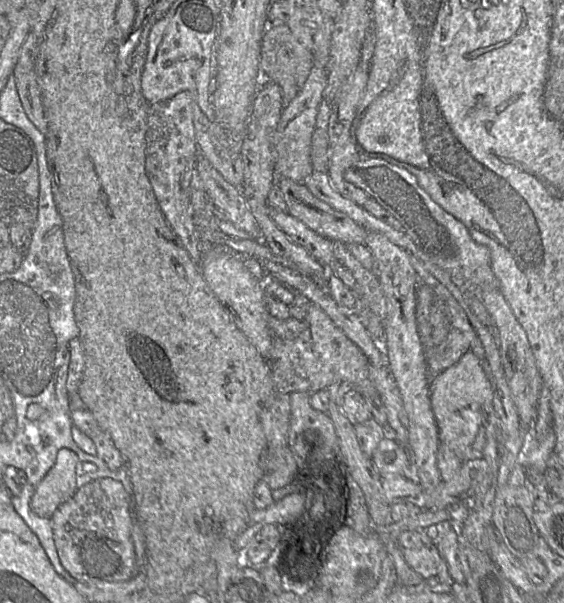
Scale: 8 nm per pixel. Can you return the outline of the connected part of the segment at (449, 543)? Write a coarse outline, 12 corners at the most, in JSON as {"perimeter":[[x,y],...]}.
{"perimeter":[[447,520],[425,532],[453,581],[465,583],[457,556],[461,527]]}

